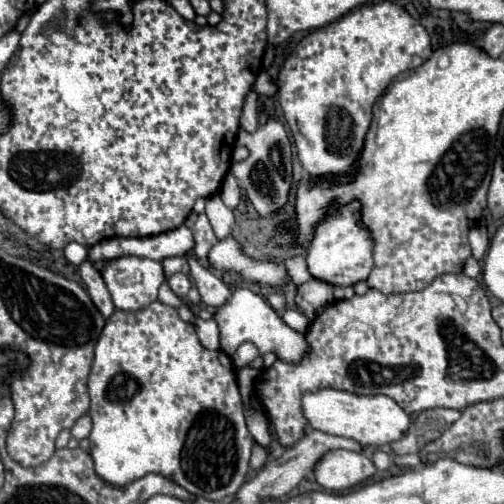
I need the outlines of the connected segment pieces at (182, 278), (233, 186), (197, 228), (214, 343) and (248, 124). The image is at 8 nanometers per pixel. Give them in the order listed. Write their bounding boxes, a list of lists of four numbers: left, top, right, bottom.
[[168,274,190,298],[220,172,240,208],[192,212,218,264],[194,318,220,350],[240,90,258,132]]

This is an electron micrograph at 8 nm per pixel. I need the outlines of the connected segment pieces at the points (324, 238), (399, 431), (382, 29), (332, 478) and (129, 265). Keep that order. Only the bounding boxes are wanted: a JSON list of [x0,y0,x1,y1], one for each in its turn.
[[308,202,372,286],[302,388,410,444],[278,2,432,178],[314,450,376,490],[102,258,164,310]]

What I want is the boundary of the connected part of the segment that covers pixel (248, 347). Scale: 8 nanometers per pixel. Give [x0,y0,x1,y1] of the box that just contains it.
[232,342,258,368]

